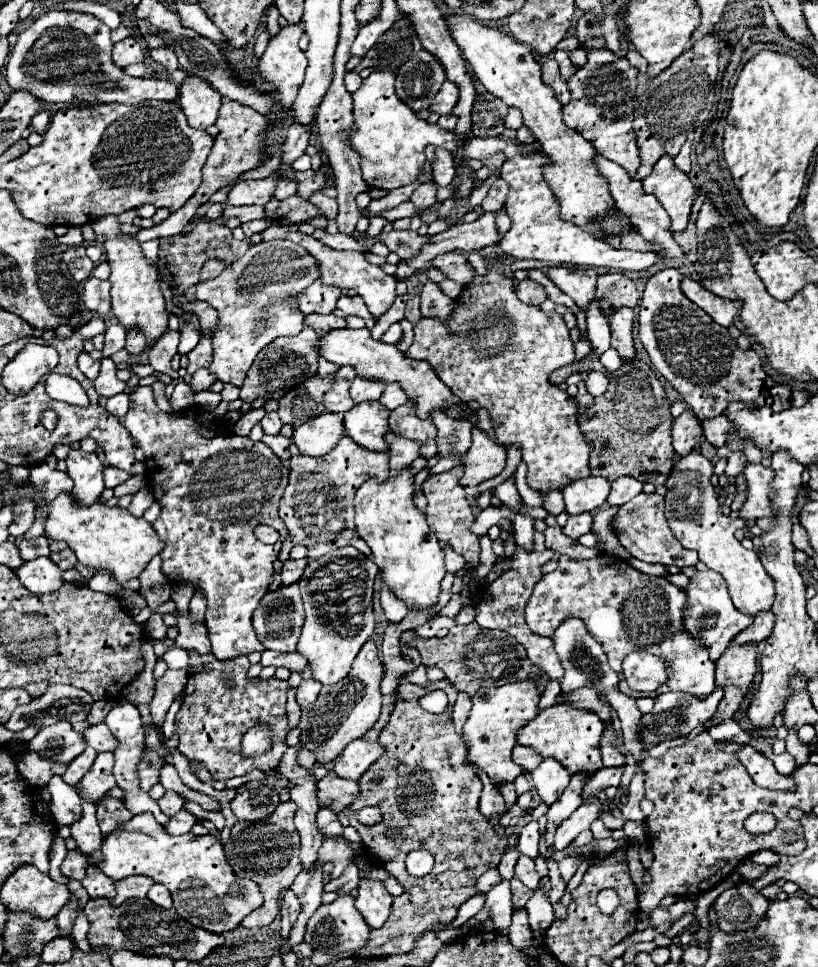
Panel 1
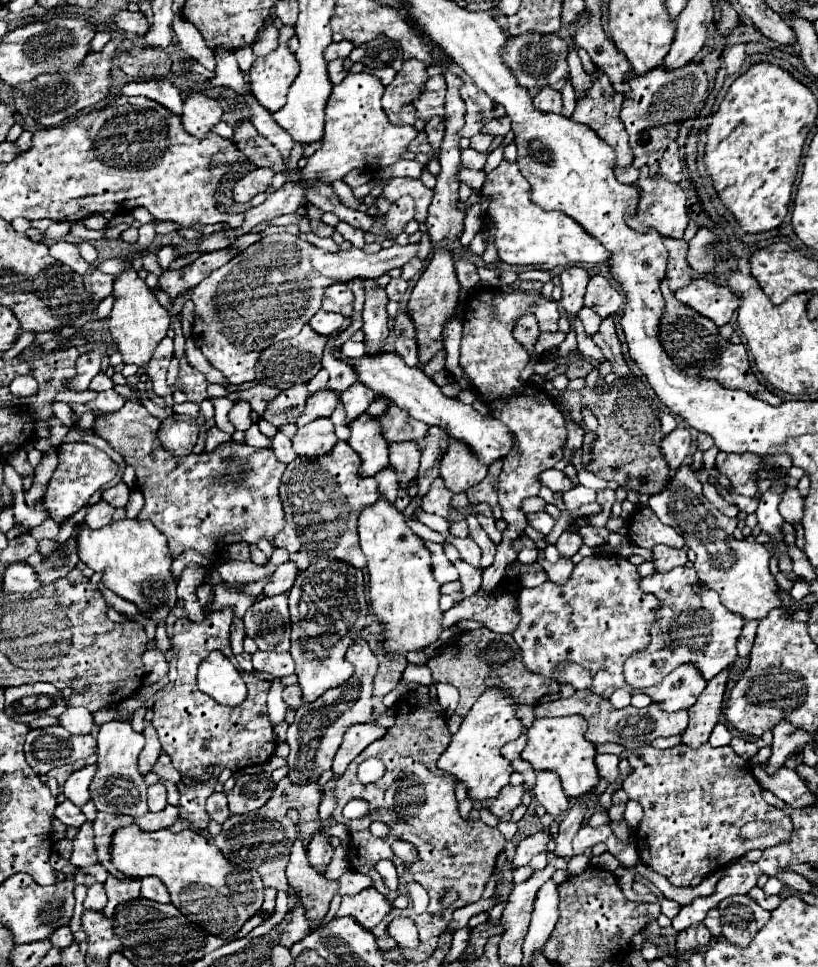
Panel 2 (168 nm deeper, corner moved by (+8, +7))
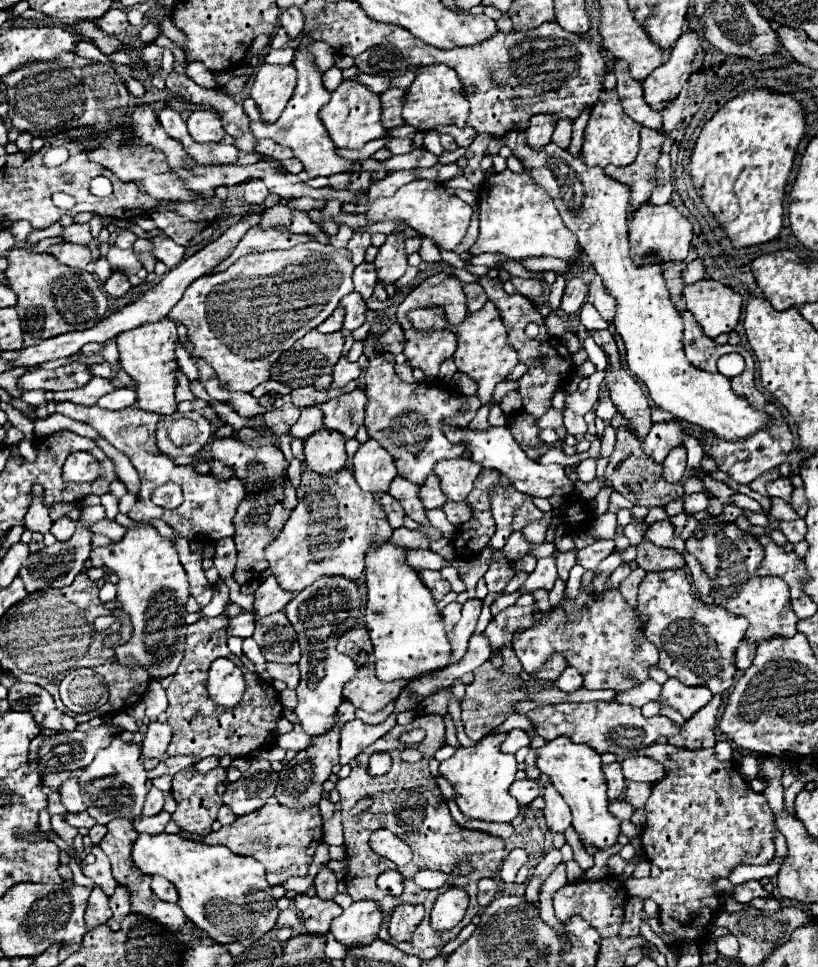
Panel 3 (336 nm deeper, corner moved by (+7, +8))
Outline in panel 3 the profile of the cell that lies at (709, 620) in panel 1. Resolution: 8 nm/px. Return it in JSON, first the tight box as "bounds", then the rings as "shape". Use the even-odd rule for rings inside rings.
{"bounds":[637,570,749,694],"shape":[[[685,570],[647,572],[639,584],[637,608],[649,616],[645,636],[661,652],[659,670],[687,686],[707,686],[713,694],[723,694],[733,684],[735,650],[749,624],[743,616],[731,616],[725,608],[707,604],[695,592]]]}

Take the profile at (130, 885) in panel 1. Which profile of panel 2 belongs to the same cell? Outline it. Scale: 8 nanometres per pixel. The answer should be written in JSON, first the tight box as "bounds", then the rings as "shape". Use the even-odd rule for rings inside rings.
{"bounds":[102,877,140,917],"shape":[[[108,877],[108,881],[104,883],[106,895],[108,895],[108,905],[102,911],[106,917],[112,917],[114,909],[122,903],[128,903],[132,899],[140,897],[140,879],[128,879],[128,881],[120,881],[116,877]]]}

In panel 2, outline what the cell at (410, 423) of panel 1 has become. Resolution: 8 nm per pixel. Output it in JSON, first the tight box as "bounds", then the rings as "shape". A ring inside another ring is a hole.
{"bounds":[390,443,420,489],"shape":[[[398,443],[390,445],[390,465],[398,475],[398,485],[402,489],[410,489],[410,483],[418,479],[420,465],[420,449],[414,443]]]}

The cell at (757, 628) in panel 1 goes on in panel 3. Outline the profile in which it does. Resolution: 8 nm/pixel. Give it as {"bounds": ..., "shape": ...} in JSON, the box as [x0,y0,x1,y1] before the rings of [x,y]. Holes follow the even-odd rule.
{"bounds":[735,640,755,670],"shape":[[[741,640],[739,642],[739,648],[737,648],[737,654],[735,654],[735,664],[741,670],[745,670],[745,668],[751,666],[753,658],[755,658],[755,644],[751,644],[747,640]]]}

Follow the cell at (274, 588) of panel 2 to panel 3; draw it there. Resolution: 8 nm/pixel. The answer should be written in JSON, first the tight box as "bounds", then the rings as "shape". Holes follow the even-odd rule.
{"bounds":[253,576,295,616],"shape":[[[269,576],[255,590],[255,602],[253,602],[255,616],[267,616],[283,610],[293,596],[295,596],[293,592],[283,592],[283,588],[279,588],[279,582],[275,580],[275,576]]]}

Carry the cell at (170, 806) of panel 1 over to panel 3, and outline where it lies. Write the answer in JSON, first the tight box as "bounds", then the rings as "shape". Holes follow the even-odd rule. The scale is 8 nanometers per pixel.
{"bounds":[143,786,163,816],"shape":[[[153,786],[147,792],[147,800],[145,800],[145,806],[143,806],[143,816],[155,816],[161,810],[163,810],[163,792]]]}

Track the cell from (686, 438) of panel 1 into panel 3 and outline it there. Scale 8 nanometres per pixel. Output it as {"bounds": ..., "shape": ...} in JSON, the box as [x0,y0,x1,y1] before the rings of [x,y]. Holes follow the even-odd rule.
{"bounds":[663,446,687,482],"shape":[[[679,446],[679,448],[673,448],[669,454],[667,454],[667,460],[663,460],[663,478],[667,482],[679,482],[683,472],[685,472],[685,460],[687,460],[687,450],[685,446]]]}

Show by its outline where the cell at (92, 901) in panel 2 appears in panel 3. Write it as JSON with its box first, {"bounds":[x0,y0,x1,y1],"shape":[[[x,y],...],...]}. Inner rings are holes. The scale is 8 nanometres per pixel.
{"bounds":[85,886,111,928],"shape":[[[95,886],[91,896],[89,896],[89,902],[87,902],[87,912],[85,912],[85,922],[87,922],[87,928],[95,928],[99,924],[105,924],[107,920],[111,918],[111,910],[109,910],[109,900],[105,896],[105,892]]]}

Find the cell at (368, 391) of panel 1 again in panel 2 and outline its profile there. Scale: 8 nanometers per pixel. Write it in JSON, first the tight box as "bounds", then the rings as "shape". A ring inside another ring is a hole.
{"bounds":[340,381,376,425],"shape":[[[356,381],[354,385],[350,385],[342,395],[340,395],[340,405],[346,411],[346,425],[350,425],[354,419],[358,419],[362,413],[366,413],[366,409],[370,407],[370,403],[376,399],[376,393],[372,393],[366,385],[362,385],[360,381]]]}

